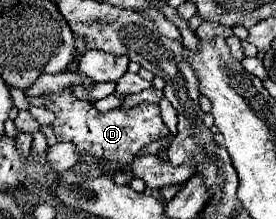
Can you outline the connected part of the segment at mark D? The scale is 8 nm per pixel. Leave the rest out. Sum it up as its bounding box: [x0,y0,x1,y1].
[44,88,168,164]

